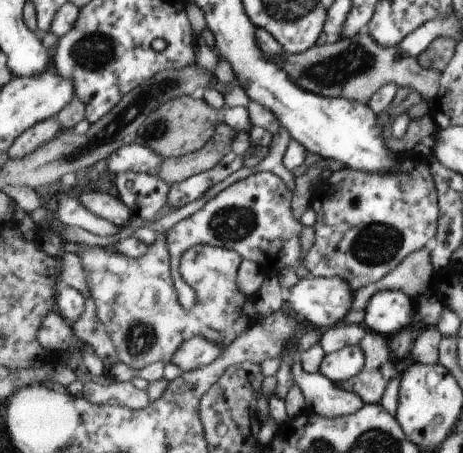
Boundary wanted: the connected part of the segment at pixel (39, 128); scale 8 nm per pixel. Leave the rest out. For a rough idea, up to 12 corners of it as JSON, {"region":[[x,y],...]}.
{"region":[[56,117],[37,122],[12,142],[11,160],[27,157],[60,129]]}

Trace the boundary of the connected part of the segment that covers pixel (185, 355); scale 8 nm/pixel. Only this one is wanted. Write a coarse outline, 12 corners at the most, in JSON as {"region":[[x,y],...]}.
{"region":[[196,336],[177,346],[171,362],[182,372],[211,364],[219,342]]}

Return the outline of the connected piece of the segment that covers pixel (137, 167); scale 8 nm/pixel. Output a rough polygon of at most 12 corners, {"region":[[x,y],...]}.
{"region":[[136,142],[105,157],[114,173],[154,173],[164,158]]}

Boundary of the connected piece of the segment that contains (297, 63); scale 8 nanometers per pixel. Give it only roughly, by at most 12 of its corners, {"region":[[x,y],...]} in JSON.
{"region":[[365,31],[273,56],[316,95],[371,100],[385,84],[429,101],[440,72]]}

